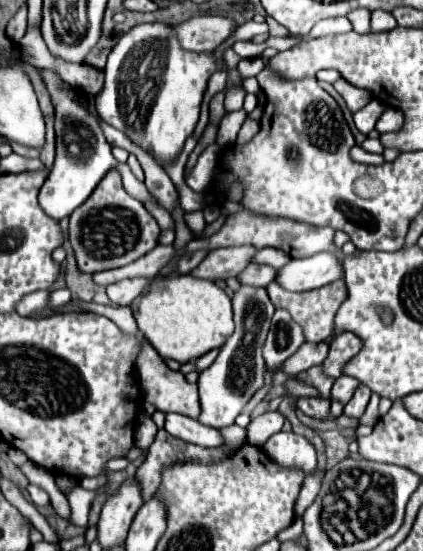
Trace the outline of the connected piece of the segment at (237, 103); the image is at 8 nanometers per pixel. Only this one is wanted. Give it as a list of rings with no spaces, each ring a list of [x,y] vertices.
[[[242,86],[229,89],[224,100],[224,109],[226,112],[233,112],[243,108],[243,102],[246,92]]]

